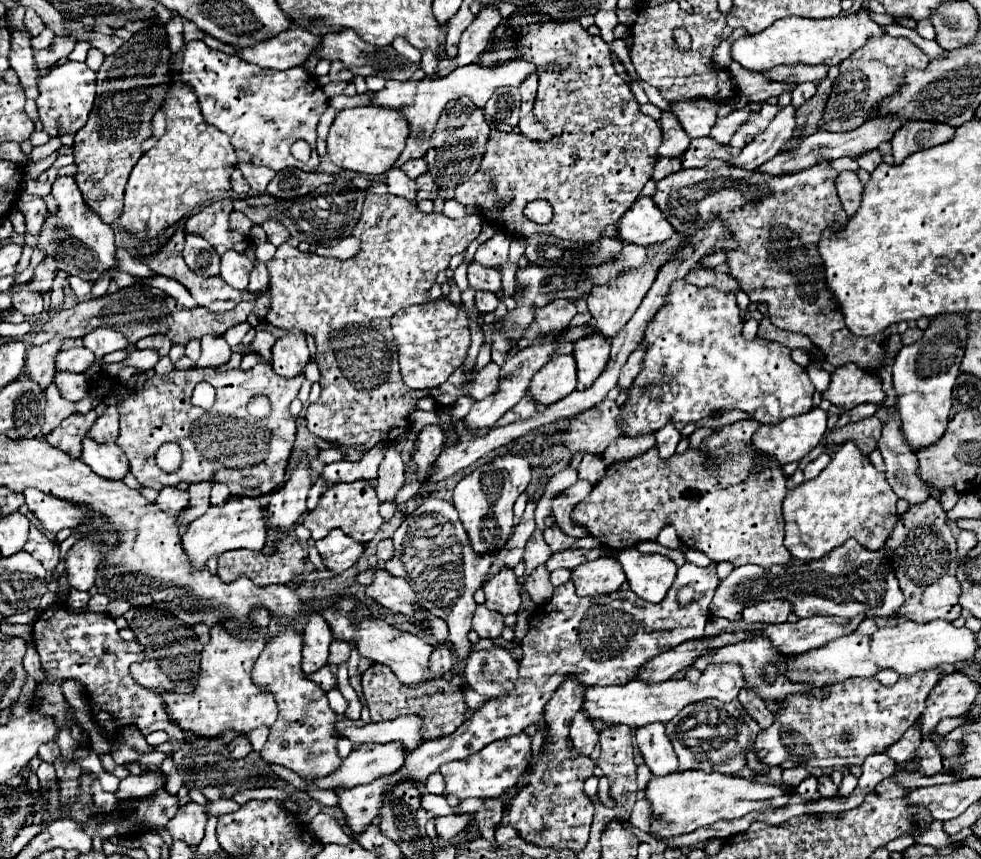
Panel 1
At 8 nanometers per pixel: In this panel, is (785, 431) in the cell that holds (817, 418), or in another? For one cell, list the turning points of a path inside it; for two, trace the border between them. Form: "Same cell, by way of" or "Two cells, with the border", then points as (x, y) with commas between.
Same cell, by way of (805, 431)

